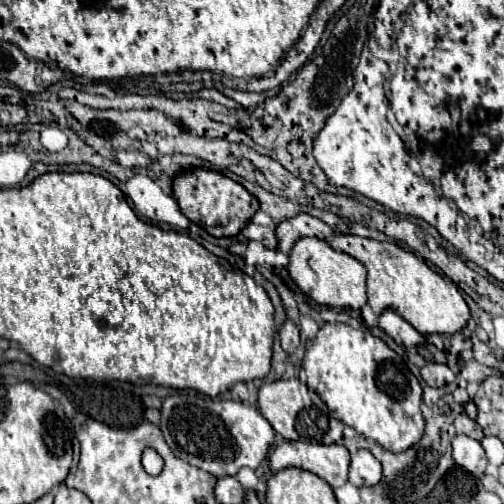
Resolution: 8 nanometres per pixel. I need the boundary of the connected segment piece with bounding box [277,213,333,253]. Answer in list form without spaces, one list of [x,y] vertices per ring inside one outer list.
[[[307,213],[297,215],[295,219],[285,219],[277,225],[277,239],[279,239],[279,251],[289,253],[293,245],[303,237],[317,237],[327,239],[333,235],[333,229],[323,223],[317,217],[311,217]]]

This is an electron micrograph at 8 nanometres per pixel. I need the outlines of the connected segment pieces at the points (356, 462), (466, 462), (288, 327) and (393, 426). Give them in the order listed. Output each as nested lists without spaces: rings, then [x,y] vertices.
[[[359,449],[351,457],[349,467],[349,483],[355,487],[373,487],[381,481],[381,463],[373,457],[371,451]]]
[[[457,435],[453,439],[453,459],[459,467],[473,475],[481,475],[487,467],[487,457],[481,443],[467,435]]]
[[[287,319],[283,323],[283,327],[279,329],[279,339],[281,339],[283,351],[289,353],[289,355],[295,353],[295,349],[299,347],[299,329],[297,329],[297,325],[291,319]]]
[[[323,323],[309,351],[305,351],[303,369],[309,389],[317,389],[319,381],[325,383],[321,399],[329,415],[353,427],[365,439],[379,443],[387,451],[401,453],[423,437],[423,389],[407,369],[403,357],[369,329],[355,329],[345,323]]]

